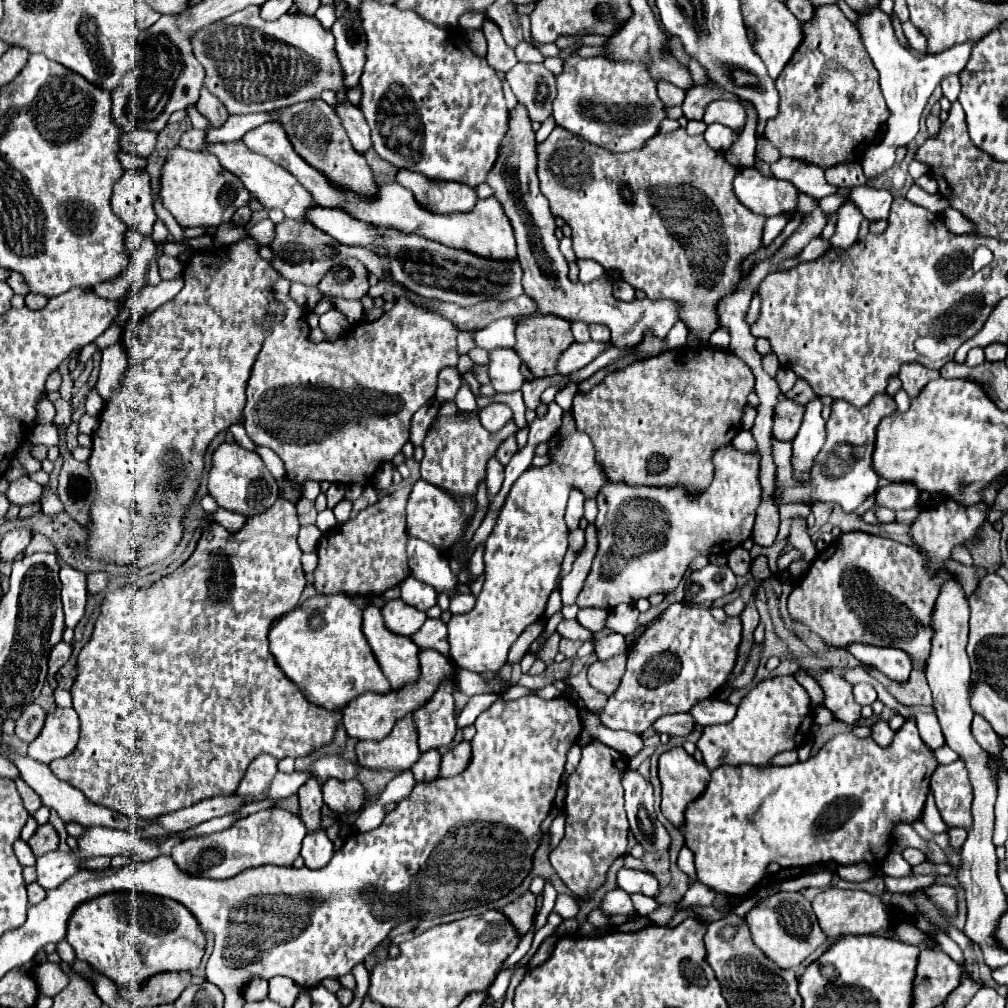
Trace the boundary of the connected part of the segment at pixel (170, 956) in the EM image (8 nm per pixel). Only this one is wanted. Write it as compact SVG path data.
M117 891L109 895L101 895L97 899L91 899L89 903L83 903L83 907L77 907L69 919L69 931L67 937L69 945L75 949L77 959L87 961L97 973L109 977L121 993L129 993L145 985L145 981L153 975L175 971L193 971L199 967L199 961L205 953L205 931L193 917L193 913L181 905L179 901L167 899L167 897L157 897L155 895L155 905L151 899L139 893L131 891Z

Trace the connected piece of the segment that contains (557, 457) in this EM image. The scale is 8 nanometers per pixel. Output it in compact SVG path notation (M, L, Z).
M573 431L569 439L553 435L549 455L553 463L539 469L531 467L513 483L485 543L485 583L477 605L465 615L453 615L447 625L451 659L461 669L497 673L523 629L543 617L551 591L559 587L559 571L567 551L569 529L563 515L569 491L579 489L585 499L593 499L607 483L607 475L597 463L592 441L585 433Z

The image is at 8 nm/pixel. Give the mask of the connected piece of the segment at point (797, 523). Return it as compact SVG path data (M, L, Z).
M793 517L793 525L789 529L789 543L803 553L805 559L813 559L817 555L817 549L815 549L815 543L811 541L809 533L807 533L807 521L805 517Z

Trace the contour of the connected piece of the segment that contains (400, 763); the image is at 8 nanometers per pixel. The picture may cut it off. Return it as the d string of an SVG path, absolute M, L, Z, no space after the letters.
M413 713L403 719L397 719L391 733L381 741L359 741L357 761L367 769L391 769L407 771L421 757L417 747L417 727Z

